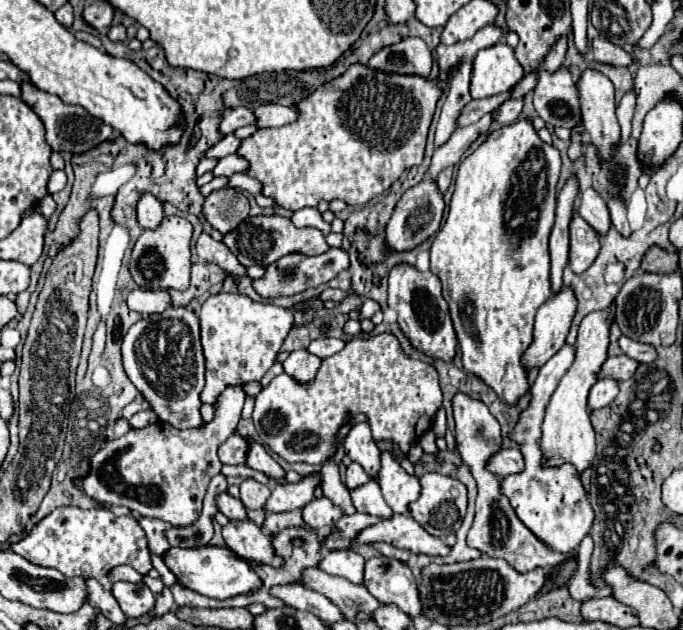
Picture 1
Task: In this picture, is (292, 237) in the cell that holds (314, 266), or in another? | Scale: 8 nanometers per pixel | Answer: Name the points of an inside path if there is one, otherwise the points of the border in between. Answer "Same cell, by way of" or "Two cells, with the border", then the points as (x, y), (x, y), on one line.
Two cells, with the border (247, 268), (254, 265), (270, 266), (282, 257), (296, 253), (305, 256), (322, 255), (330, 247)

